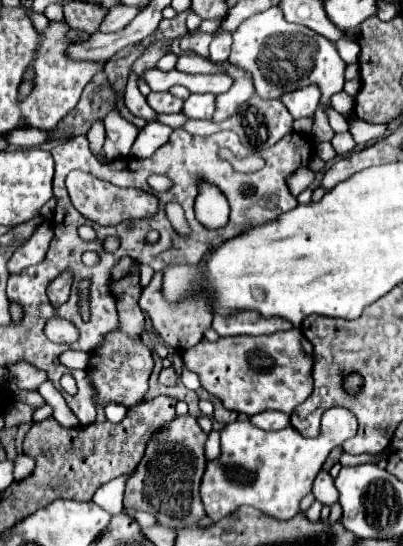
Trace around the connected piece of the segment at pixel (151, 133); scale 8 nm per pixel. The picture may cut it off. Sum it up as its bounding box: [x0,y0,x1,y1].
[134,122,172,158]

